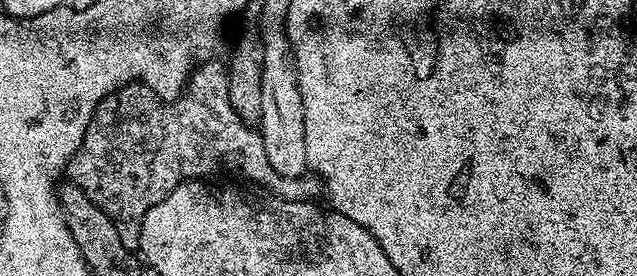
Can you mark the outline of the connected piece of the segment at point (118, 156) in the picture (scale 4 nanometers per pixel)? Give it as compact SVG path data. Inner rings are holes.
M218 60L195 65L193 74L186 80L182 95L172 102L162 101L149 88L136 81L100 100L96 112L92 112L92 120L88 120L80 148L76 148L70 158L68 178L70 174L69 181L90 195L92 201L99 203L106 215L114 219L120 232L120 244L137 251L140 228L144 224L144 216L148 216L148 208L160 204L160 200L164 200L164 196L168 196L168 192L172 192L180 183L210 176L206 174L212 173L217 166L223 166L228 173L239 174L250 182L259 182L262 185L259 187L279 198L287 198L290 202L314 202L324 194L321 178L281 178L276 168L268 164L261 133L246 126L244 120L236 116L236 108L232 108L232 102L228 100L226 67L221 61L218 63Z

